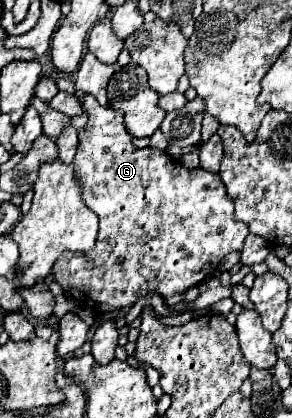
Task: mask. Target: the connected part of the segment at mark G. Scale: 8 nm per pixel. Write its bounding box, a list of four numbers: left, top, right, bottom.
[52,95,248,313]

